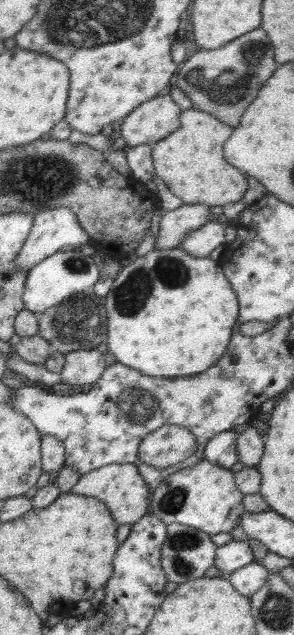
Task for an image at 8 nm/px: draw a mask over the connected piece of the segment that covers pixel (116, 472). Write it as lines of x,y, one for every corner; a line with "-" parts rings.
124,463
108,464
82,475
70,492
100,499
106,504
114,520
121,525
134,524
149,512
152,489
144,481
135,465

